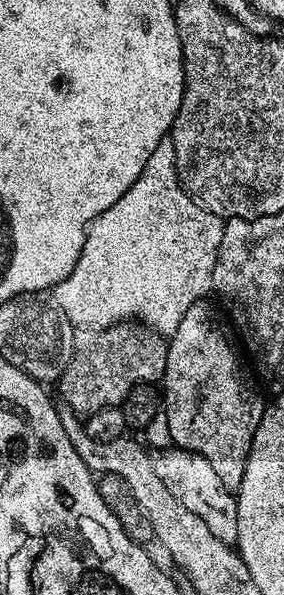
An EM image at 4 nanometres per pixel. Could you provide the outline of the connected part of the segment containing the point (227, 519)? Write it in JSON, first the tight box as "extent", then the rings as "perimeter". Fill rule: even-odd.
{"extent":[153,448,239,544],"perimeter":[[[165,448],[154,453],[153,463],[155,473],[159,475],[159,480],[163,480],[167,492],[171,492],[171,496],[175,496],[175,500],[179,500],[183,508],[195,512],[195,516],[199,516],[199,520],[207,524],[207,529],[211,536],[215,536],[215,540],[226,544],[236,543],[239,536],[237,496],[234,491],[223,488],[223,480],[215,476],[211,464],[207,464],[197,454],[180,448]],[[161,452],[162,454],[159,454]]]}

